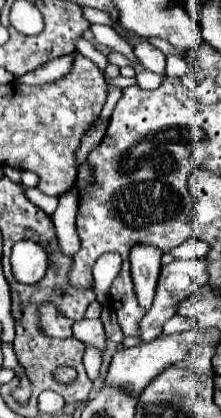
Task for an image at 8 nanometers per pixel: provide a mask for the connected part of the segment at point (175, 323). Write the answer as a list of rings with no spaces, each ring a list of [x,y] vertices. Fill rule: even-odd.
[[[173,316],[171,320],[167,320],[167,322],[165,322],[163,330],[165,330],[165,328],[169,328],[169,330],[167,330],[167,334],[175,334],[175,330],[179,330],[179,328],[191,330],[191,328],[197,328],[197,324],[189,324],[189,320],[181,320],[181,316]]]

